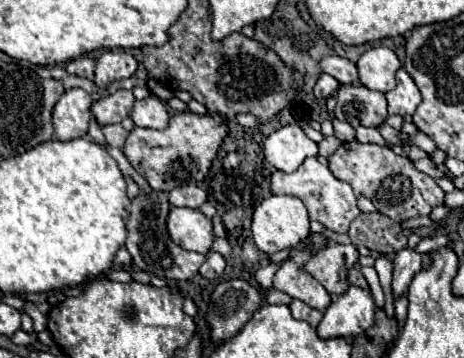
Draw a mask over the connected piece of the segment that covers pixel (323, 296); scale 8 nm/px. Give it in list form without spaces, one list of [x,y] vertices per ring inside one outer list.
[[[312,233],[310,241],[302,249],[292,249],[288,259],[276,271],[274,289],[304,301],[314,309],[324,311],[332,303],[332,297],[318,279],[314,279],[304,271],[304,263],[308,263],[308,259],[312,259],[326,245],[328,245],[328,239],[322,233]]]

